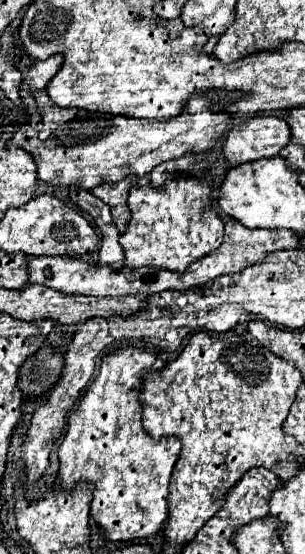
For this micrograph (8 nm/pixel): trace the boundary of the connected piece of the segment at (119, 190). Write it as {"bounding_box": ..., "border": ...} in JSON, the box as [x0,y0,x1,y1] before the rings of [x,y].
{"bounding_box":[91,176,139,232],"border":[[[125,176],[115,184],[101,184],[91,190],[93,196],[103,200],[111,208],[113,222],[117,224],[119,232],[127,232],[127,226],[131,220],[131,210],[127,208],[127,194],[133,186],[139,186],[137,176]]]}

